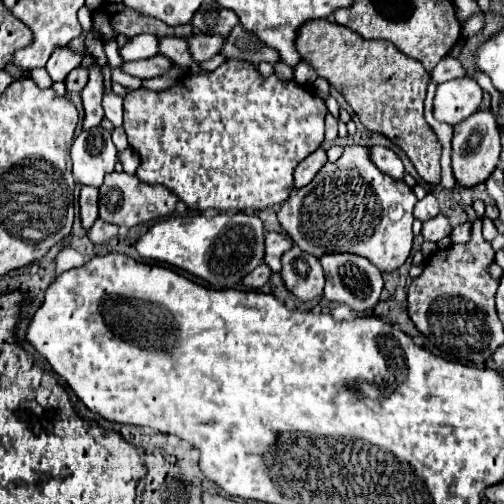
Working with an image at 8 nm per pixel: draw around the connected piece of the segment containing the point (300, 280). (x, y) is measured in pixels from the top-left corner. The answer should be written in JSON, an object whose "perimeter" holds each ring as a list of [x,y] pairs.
{"perimeter":[[[292,246],[282,260],[282,280],[300,300],[314,300],[324,292],[324,270],[320,260]]]}

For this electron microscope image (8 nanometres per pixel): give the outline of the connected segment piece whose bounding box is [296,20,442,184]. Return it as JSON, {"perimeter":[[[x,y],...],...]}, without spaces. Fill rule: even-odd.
{"perimeter":[[[310,20],[308,24],[304,24],[298,32],[296,46],[298,46],[302,60],[312,64],[314,70],[318,72],[318,76],[326,78],[330,82],[330,86],[334,86],[338,92],[344,94],[346,102],[360,116],[360,122],[370,132],[384,134],[396,146],[400,146],[406,152],[406,156],[410,158],[410,162],[414,164],[416,172],[428,184],[440,184],[440,150],[442,150],[442,146],[440,146],[434,130],[430,128],[430,124],[426,124],[426,120],[424,120],[424,96],[426,96],[426,86],[430,82],[430,72],[426,72],[426,68],[418,60],[412,60],[412,58],[400,54],[392,44],[388,44],[384,40],[364,40],[350,28],[342,28],[330,20]]]}

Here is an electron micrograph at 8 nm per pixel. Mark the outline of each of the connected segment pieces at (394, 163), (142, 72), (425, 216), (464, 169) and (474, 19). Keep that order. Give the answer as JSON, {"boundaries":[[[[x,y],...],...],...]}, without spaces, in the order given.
{"boundaries":[[[[372,146],[368,154],[370,154],[370,160],[374,162],[374,166],[380,172],[384,172],[384,174],[388,174],[392,178],[402,178],[404,176],[404,164],[402,164],[402,160],[390,148]]],[[[158,54],[158,56],[152,56],[150,60],[136,60],[136,62],[124,62],[120,66],[122,72],[130,74],[130,76],[136,76],[140,80],[146,80],[146,78],[156,78],[156,76],[162,76],[166,70],[172,68],[172,60],[168,60],[166,56]]],[[[426,194],[426,198],[414,206],[414,218],[418,220],[422,218],[422,222],[434,218],[436,214],[440,214],[440,208],[438,208],[438,200],[432,194]]],[[[478,110],[476,114],[468,116],[468,120],[456,124],[452,136],[452,172],[458,184],[466,188],[482,184],[498,166],[500,150],[500,128],[490,110]]],[[[476,12],[474,16],[470,16],[470,18],[464,22],[461,28],[461,33],[464,38],[468,38],[484,30],[484,26],[486,26],[486,18],[484,18],[484,14]]]]}

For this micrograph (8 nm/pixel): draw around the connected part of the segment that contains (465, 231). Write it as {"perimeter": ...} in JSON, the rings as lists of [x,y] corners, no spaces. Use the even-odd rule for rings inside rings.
{"perimeter":[[[466,222],[466,224],[460,224],[460,226],[456,226],[454,230],[452,230],[452,242],[454,244],[466,244],[468,240],[470,240],[470,234],[472,234],[472,224],[470,222]]]}

